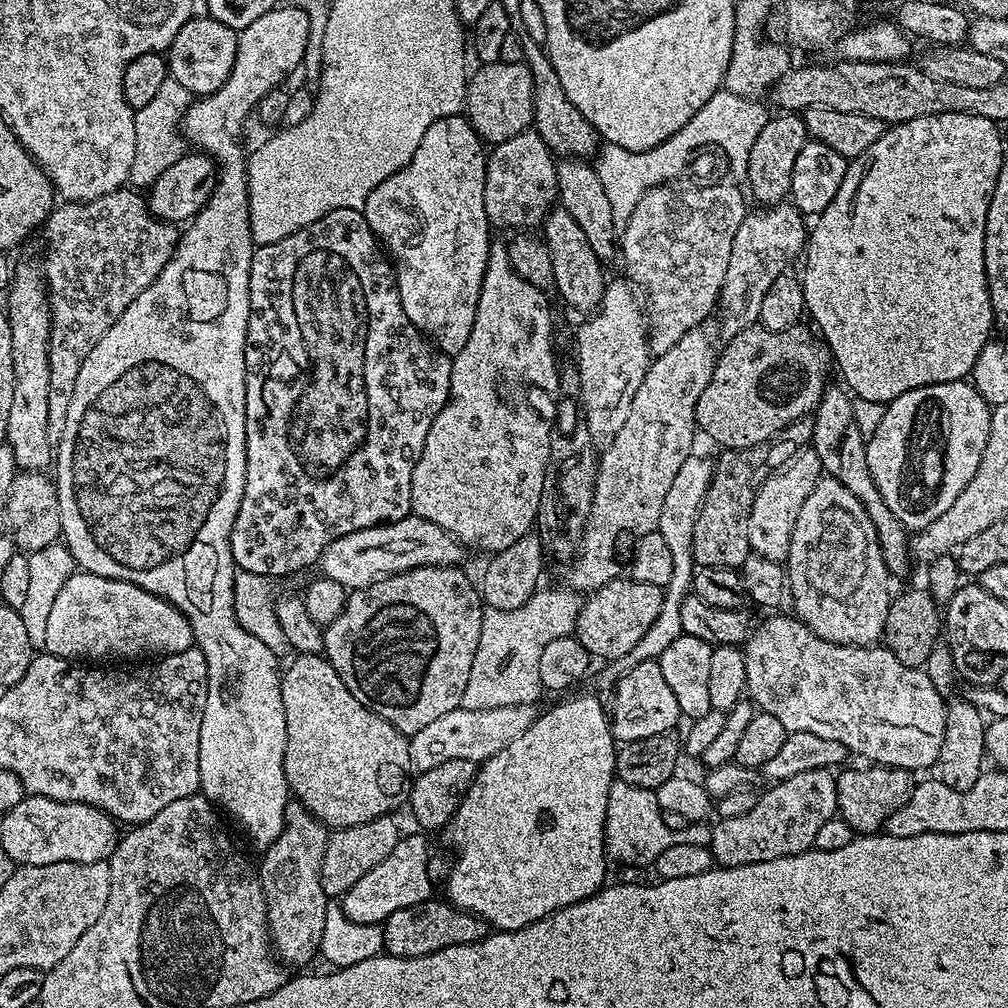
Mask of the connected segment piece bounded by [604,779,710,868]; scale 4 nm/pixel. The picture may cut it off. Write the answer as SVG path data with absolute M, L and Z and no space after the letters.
M613 780L610 794L606 802L606 822L604 823L604 850L609 861L629 864L632 868L640 868L643 864L655 865L658 854L666 850L666 846L675 844L697 844L709 847L710 836L707 831L672 832L662 822L663 809L658 804L655 791L642 786L630 786L630 782Z

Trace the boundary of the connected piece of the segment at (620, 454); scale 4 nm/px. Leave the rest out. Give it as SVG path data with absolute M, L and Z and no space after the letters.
M712 318L703 320L701 324L694 326L694 330L686 330L686 334L682 334L682 338L678 338L678 342L674 342L674 346L666 350L666 354L655 357L649 364L646 378L642 378L642 386L638 386L638 394L634 394L634 403L630 406L630 414L626 417L622 430L618 430L614 442L610 442L610 446L599 453L594 503L588 515L588 525L584 527L584 538L578 545L578 555L571 561L572 569L569 570L566 581L569 589L591 594L606 582L617 579L621 575L620 564L616 561L616 543L620 536L635 538L659 529L662 501L666 499L666 493L670 491L682 462L686 462L686 458L694 452L692 443L698 437L698 398L702 398L702 390L706 390L714 374L718 355L716 340L719 341L720 337L719 323Z

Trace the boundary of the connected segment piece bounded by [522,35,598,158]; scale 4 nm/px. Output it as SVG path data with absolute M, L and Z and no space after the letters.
M522 35L522 50L524 51L524 63L532 72L532 79L536 82L534 94L534 110L532 111L532 123L534 131L540 135L542 142L557 157L560 158L592 158L598 151L598 137L594 126L566 98L566 90L562 90L562 82L558 82L558 74L550 62L547 51L534 38Z

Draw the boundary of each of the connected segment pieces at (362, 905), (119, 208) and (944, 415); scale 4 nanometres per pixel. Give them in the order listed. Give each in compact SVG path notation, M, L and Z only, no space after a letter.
M419 835L401 838L398 846L390 850L383 862L378 862L370 874L362 874L362 878L358 878L358 882L346 890L342 907L350 922L383 925L384 920L394 914L394 910L402 910L402 906L418 906L433 899L432 872L428 869L429 837Z
M128 186L120 188L117 192L102 194L102 198L94 198L85 204L64 202L59 206L53 207L48 214L47 220L42 225L43 232L44 240L48 243L48 249L45 250L44 256L42 255L42 267L52 305L52 337L48 347L48 353L50 354L50 407L48 409L47 423L50 442L55 446L59 444L62 438L62 430L66 430L66 418L70 411L70 398L74 398L74 384L78 382L78 370L82 370L82 362L86 362L86 354L90 354L90 350L94 350L94 346L98 346L102 334L106 334L106 330L110 330L110 326L114 326L114 322L118 322L122 310L126 310L126 306L130 306L130 302L134 302L134 298L138 298L138 294L142 294L142 290L146 290L146 286L150 286L150 282L154 282L154 278L158 278L158 274L162 274L162 270L170 262L172 255L176 253L176 246L180 242L182 232L177 225L156 217L149 210L147 199L139 191L133 190Z
M967 379L906 390L906 394L902 394L888 403L878 430L875 430L873 436L867 440L866 462L870 462L870 474L874 478L874 486L878 486L882 498L886 498L886 506L890 506L890 510L894 514L894 518L898 518L898 522L902 522L909 530L919 530L930 526L930 522L934 522L934 518L942 518L942 514L946 514L946 510L950 510L950 506L954 506L954 498L958 498L958 494L962 494L962 490L966 490L966 482L970 482L970 478L974 478L974 470L978 470L978 462L982 462L982 453L986 450L986 442L990 439L991 421L992 408L975 385Z

